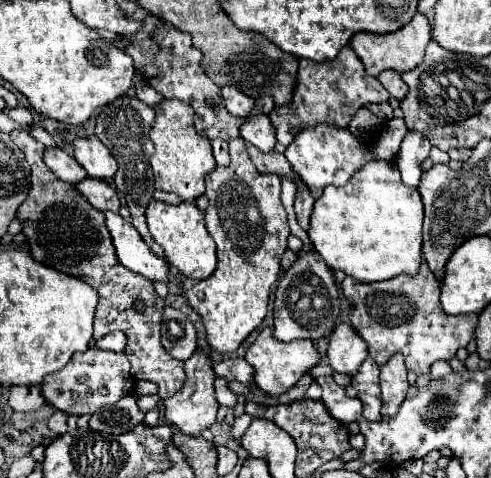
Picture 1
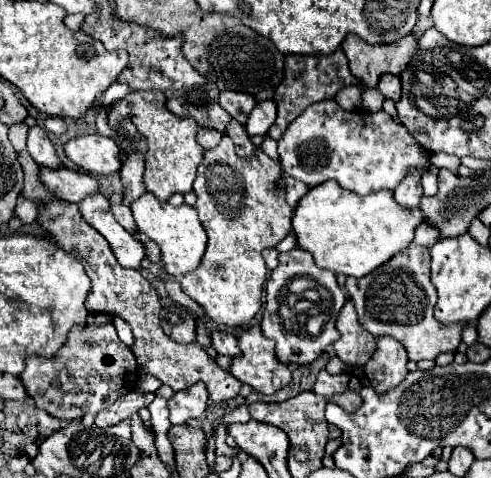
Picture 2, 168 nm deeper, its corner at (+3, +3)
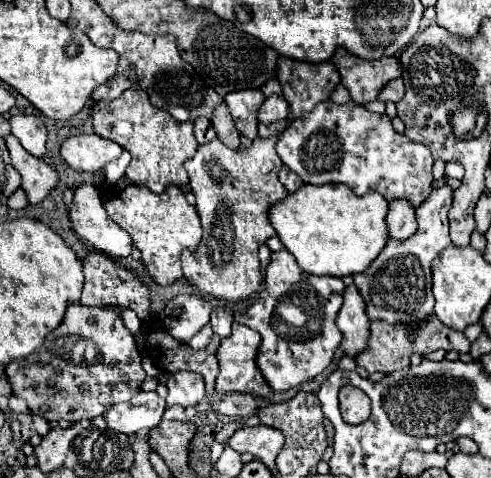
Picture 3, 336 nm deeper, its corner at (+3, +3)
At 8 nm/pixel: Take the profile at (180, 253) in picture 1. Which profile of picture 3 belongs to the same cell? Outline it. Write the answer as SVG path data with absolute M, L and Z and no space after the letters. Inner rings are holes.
M127 185L125 191L113 195L109 201L103 201L109 217L117 221L121 229L125 229L133 245L141 251L143 263L149 275L159 285L171 285L177 281L181 273L181 253L183 249L197 249L201 241L201 221L197 209L185 201L185 195L179 187L169 187L165 193L155 195L151 189L143 185Z

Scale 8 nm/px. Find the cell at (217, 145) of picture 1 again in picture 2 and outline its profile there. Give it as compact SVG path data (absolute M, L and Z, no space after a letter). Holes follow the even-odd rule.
M199 129L197 131L197 141L199 141L199 145L203 147L203 149L213 149L219 141L221 141L221 133L219 131L215 131L215 129Z

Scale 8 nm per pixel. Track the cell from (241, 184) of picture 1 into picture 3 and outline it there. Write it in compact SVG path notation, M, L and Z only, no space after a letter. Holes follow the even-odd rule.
M269 137L261 141L257 139L253 141L251 147L241 145L237 151L233 151L227 145L223 145L219 139L215 139L211 143L199 145L195 157L185 163L185 169L191 179L189 183L191 191L197 197L197 211L201 217L203 239L197 251L183 251L181 255L183 277L189 281L191 287L207 295L213 295L215 299L237 303L255 295L255 291L261 289L263 273L261 273L257 251L261 243L265 243L267 239L275 235L275 227L269 221L271 205L277 205L279 201L287 197L287 189L279 181L279 169L283 163L275 153L275 143L277 143L277 137Z

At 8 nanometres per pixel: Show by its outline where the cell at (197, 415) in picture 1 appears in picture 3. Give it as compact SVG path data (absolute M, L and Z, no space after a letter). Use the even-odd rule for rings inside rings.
M175 373L167 379L167 407L195 407L205 397L203 377L197 373Z

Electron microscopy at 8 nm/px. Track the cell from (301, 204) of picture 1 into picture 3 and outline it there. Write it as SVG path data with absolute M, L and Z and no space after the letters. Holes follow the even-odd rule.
M283 165L283 169L281 169L281 173L279 173L279 179L281 179L281 183L285 185L285 189L287 189L289 193L295 193L295 191L297 191L297 189L303 185L301 177L299 177L297 173L289 171L285 165Z

